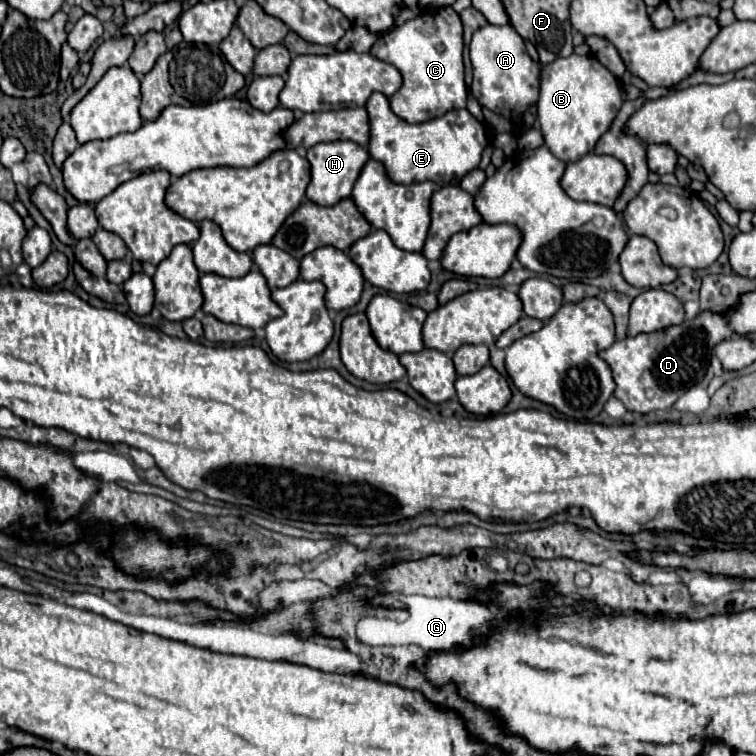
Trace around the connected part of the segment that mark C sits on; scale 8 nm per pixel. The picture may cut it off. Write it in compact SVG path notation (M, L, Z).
M452 7L428 9L420 17L380 37L370 53L380 61L392 63L404 79L404 85L390 97L392 111L408 123L424 123L452 109L466 107L462 49L462 23Z

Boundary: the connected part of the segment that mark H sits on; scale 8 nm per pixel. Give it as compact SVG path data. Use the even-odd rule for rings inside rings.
M332 141L332 143L318 143L308 149L306 159L312 165L312 181L306 189L306 197L320 205L332 205L340 199L350 197L352 187L364 167L364 163L370 159L368 151L352 141Z

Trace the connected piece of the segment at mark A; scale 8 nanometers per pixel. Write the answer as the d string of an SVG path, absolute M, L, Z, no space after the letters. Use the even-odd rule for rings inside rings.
M486 25L474 31L470 43L470 61L474 69L472 95L482 107L506 119L518 119L528 105L536 103L540 95L540 65L530 59L524 39L516 35L512 25Z

